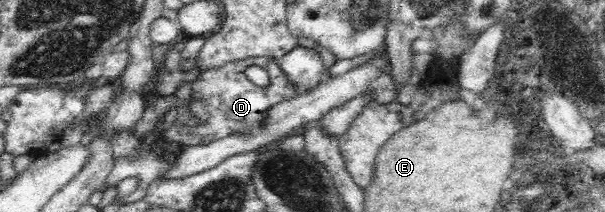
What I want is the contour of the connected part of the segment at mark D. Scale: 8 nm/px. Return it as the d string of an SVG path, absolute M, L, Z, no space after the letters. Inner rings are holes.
M249 57L239 61L229 61L219 68L210 68L197 74L190 83L192 95L189 99L189 114L197 117L195 125L185 125L174 121L170 128L163 132L165 141L179 141L183 145L206 144L228 135L254 132L265 119L271 107L295 99L307 92L299 92L283 72L279 61L268 57ZM252 65L267 71L269 83L265 87L258 87L247 78L245 70Z

